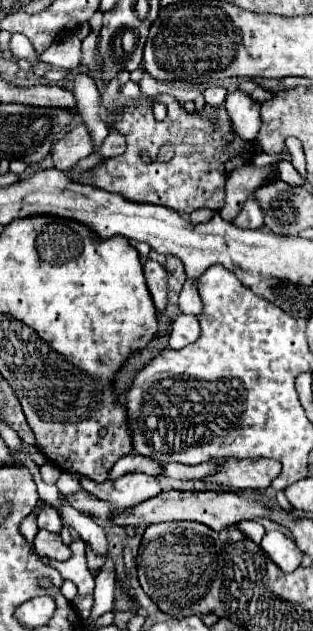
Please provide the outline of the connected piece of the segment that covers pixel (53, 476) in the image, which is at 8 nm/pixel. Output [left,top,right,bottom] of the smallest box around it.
[42,463,62,485]

